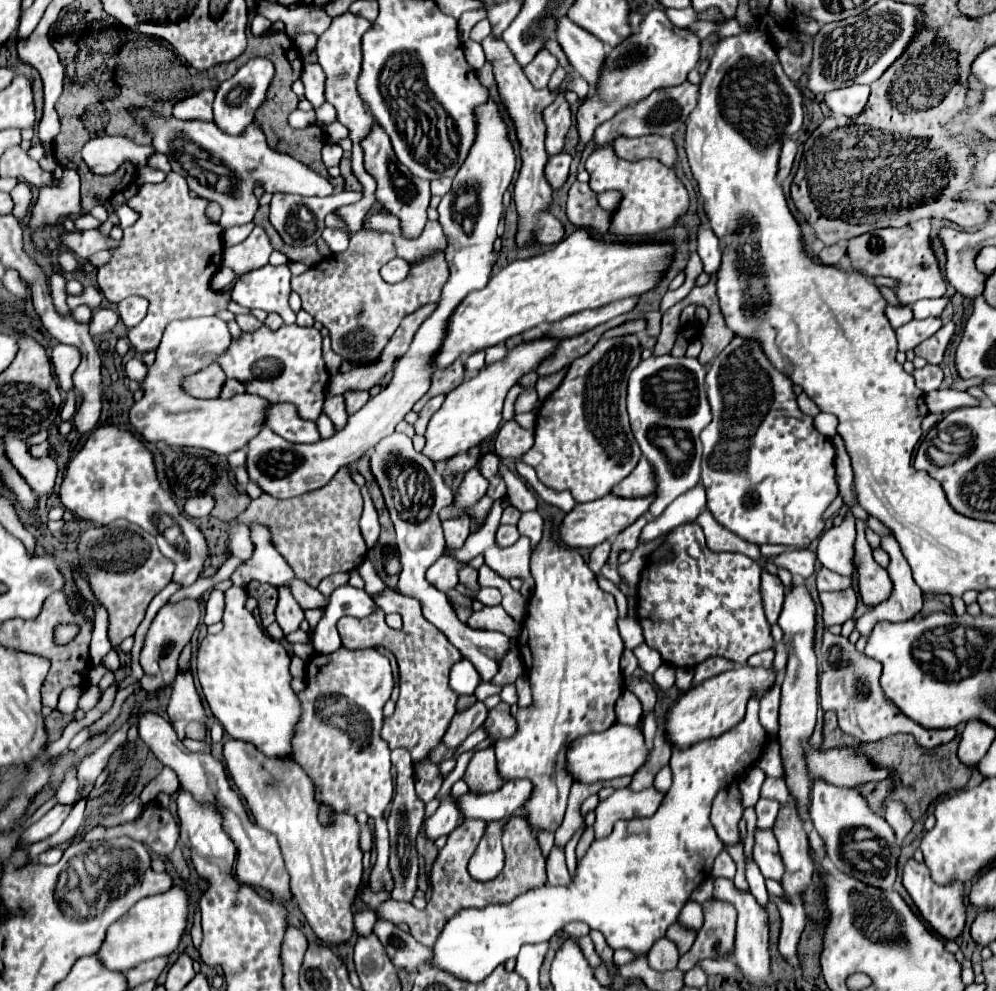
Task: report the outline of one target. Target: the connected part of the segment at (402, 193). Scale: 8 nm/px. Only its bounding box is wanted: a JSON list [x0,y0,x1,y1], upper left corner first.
[360,121,430,237]

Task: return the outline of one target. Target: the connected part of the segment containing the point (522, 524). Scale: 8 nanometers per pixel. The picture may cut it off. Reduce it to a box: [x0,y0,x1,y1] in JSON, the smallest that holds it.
[518,510,544,551]

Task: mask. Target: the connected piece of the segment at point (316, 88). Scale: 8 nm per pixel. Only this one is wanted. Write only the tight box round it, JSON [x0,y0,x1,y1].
[302,63,324,109]

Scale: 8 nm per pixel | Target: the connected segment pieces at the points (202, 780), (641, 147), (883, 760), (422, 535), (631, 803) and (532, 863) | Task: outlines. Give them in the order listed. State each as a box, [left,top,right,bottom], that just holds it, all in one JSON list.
[[138,711,292,901],[612,135,676,167],[856,733,976,821],[370,433,508,645],[594,787,662,839],[376,819,546,947]]

